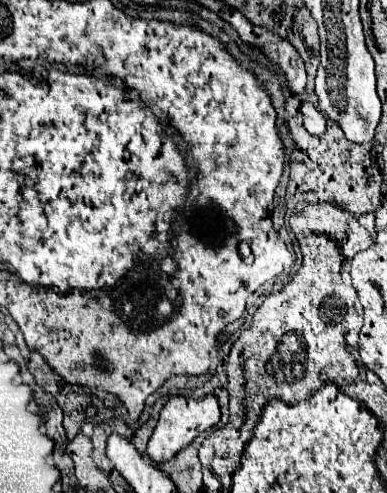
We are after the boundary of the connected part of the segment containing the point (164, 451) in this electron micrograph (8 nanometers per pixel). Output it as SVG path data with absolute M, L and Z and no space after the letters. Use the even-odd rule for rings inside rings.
M174 395L168 399L168 403L160 411L160 419L158 419L158 425L156 425L150 441L148 441L146 455L154 463L162 463L166 459L172 459L194 437L198 437L206 429L212 429L218 421L220 421L220 405L218 405L216 395L206 395L202 399L192 399L192 401L188 401L182 395Z

